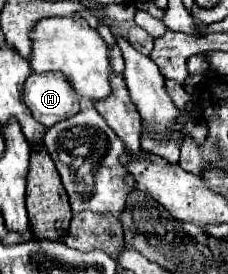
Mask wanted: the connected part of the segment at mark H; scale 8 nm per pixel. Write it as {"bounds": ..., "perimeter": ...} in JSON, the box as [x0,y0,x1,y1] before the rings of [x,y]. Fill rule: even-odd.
{"bounds":[23,72,79,128],"perimeter":[[[31,72],[23,86],[23,100],[33,118],[45,128],[79,112],[79,98],[59,72]]]}

